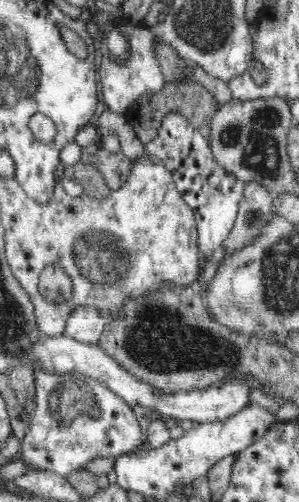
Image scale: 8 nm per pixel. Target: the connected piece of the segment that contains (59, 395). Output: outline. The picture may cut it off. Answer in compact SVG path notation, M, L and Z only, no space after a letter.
M37 364L32 367L32 372L35 373L36 406L17 456L22 462L40 468L43 472L66 477L70 472L82 470L86 462L94 462L94 458L118 458L130 454L130 450L142 450L146 421L137 416L130 403L111 391L108 385L82 376L79 372L55 375L38 368Z

